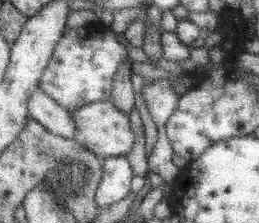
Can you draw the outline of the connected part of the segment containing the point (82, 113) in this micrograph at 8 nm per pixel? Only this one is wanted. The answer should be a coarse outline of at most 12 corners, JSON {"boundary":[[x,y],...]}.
{"boundary":[[113,98],[73,112],[77,139],[102,159],[135,146]]}

